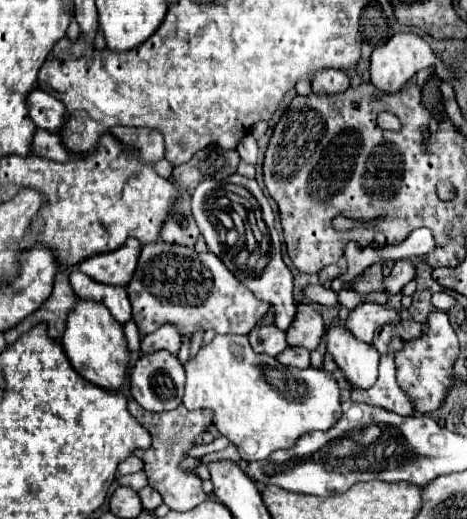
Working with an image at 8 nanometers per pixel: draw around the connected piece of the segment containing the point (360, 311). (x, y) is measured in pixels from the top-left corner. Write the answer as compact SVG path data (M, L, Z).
M359 304L347 318L345 326L349 330L353 330L353 334L357 338L361 338L363 342L371 342L373 340L373 332L375 328L383 326L383 324L397 324L401 320L401 312L389 306L381 306L381 304Z

